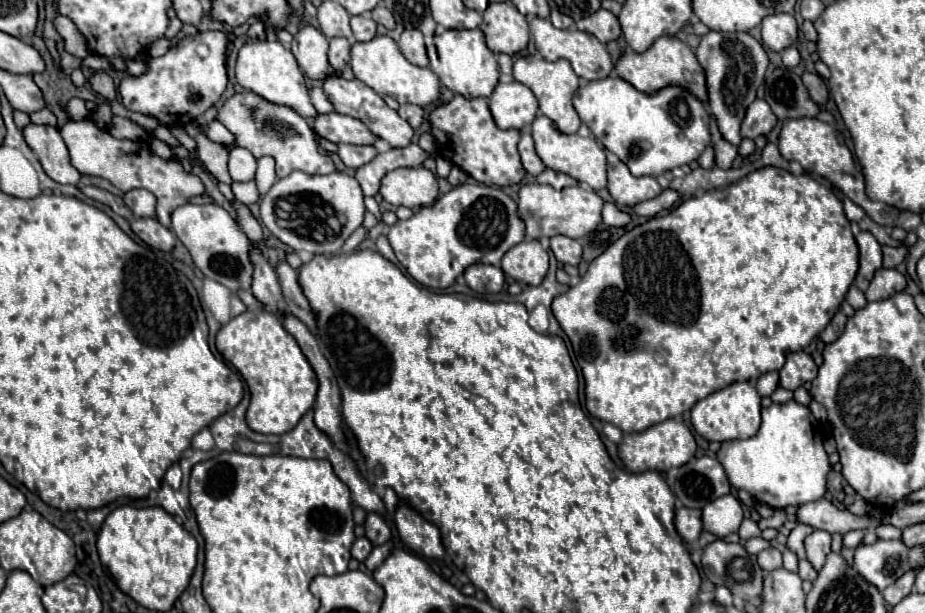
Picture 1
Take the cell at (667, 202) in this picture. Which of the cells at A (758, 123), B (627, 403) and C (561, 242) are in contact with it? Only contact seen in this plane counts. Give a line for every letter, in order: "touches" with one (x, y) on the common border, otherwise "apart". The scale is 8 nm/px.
A: apart
B: touches (662, 213)
C: apart

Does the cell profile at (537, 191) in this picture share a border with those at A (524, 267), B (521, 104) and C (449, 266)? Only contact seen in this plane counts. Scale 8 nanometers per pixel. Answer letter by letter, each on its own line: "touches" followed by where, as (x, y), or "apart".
A: touches (534, 239)
B: apart
C: touches (522, 219)

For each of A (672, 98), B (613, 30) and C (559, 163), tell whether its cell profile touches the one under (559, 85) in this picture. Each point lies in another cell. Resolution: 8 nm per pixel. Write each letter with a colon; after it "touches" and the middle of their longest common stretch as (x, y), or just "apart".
A: touches (572, 102)
B: apart
C: touches (557, 127)

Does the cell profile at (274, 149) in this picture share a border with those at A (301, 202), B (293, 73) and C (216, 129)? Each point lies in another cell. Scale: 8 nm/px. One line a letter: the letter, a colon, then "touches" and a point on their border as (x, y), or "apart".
A: touches (306, 173)
B: touches (277, 104)
C: touches (228, 129)

